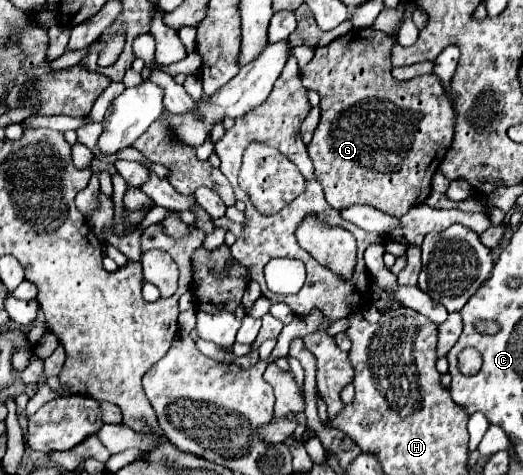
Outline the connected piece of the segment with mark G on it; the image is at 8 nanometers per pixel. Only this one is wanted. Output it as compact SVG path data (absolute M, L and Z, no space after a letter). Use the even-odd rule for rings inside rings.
M355 28L349 34L333 40L331 44L315 48L313 60L301 70L303 86L311 88L311 90L317 90L319 96L321 96L321 104L319 104L321 106L321 122L319 122L319 126L313 134L313 140L309 142L307 148L311 148L311 160L315 164L315 174L321 182L323 192L325 192L325 200L335 210L347 208L351 204L369 204L369 206L375 206L377 210L383 210L383 212L389 212L389 214L405 214L409 208L425 202L425 198L431 192L431 178L437 172L437 162L443 160L443 156L447 154L447 148L451 146L453 128L455 128L455 112L453 112L451 100L447 98L447 94L443 90L441 80L433 74L417 76L409 82L393 80L393 76L391 76L391 48L393 48L393 44L395 44L395 40L385 32L379 32L379 30L373 30L373 28L361 28L361 30Z

